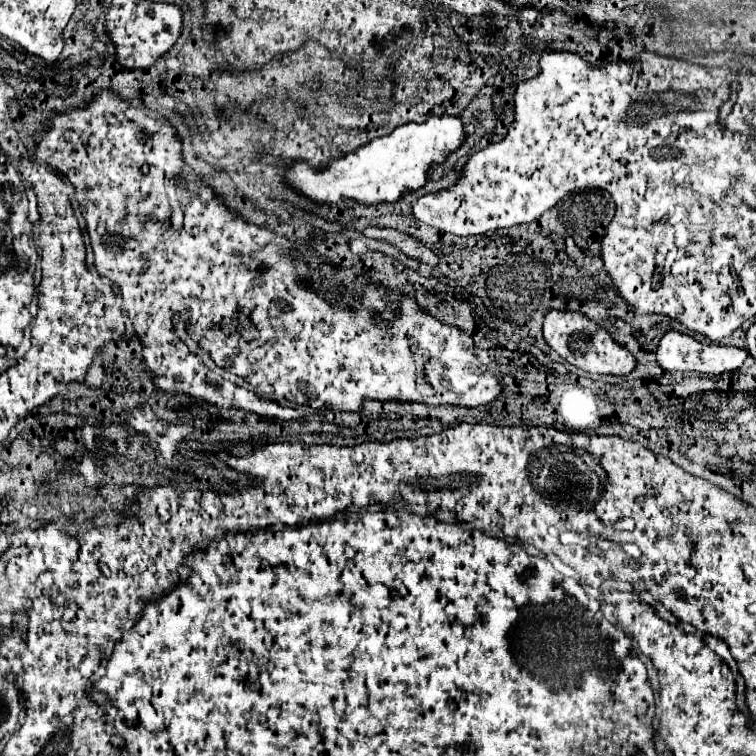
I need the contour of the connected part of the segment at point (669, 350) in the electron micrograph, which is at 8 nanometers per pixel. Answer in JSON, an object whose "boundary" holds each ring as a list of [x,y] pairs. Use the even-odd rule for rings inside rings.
{"boundary":[[[667,331],[657,347],[657,363],[667,371],[699,371],[699,373],[725,373],[735,371],[747,359],[747,351],[735,345],[703,343],[679,331]]]}

